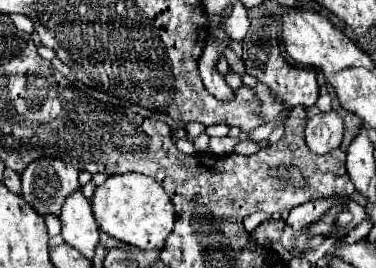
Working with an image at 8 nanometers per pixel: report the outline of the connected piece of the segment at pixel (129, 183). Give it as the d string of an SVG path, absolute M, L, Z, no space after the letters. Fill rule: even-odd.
M140 173L108 177L94 191L92 211L102 231L138 249L162 249L174 227L174 205L168 193L152 177Z

